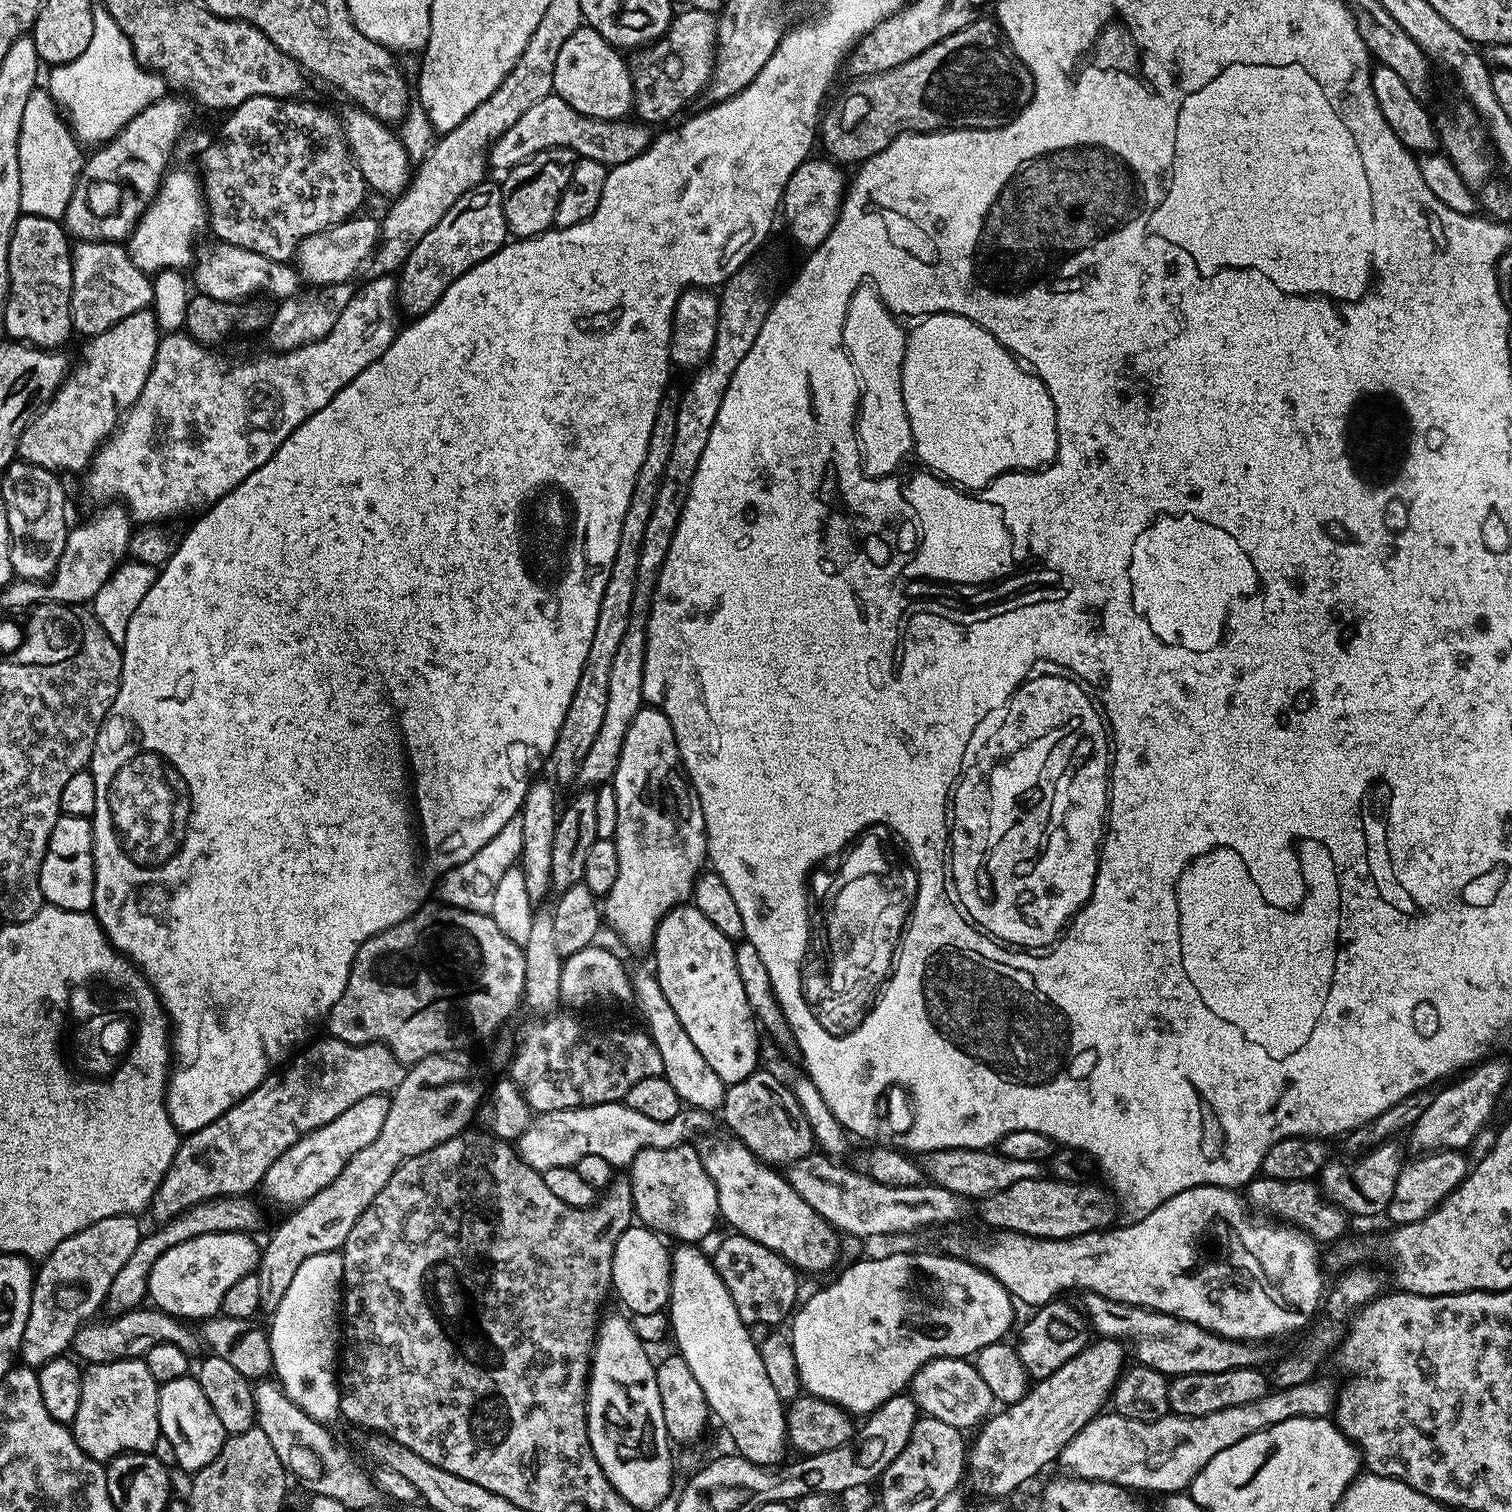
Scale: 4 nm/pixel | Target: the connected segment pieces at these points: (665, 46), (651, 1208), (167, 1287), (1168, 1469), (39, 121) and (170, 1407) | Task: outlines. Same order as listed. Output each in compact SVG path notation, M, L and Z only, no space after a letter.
M692 8L689 12L677 11L672 25L659 40L631 53L634 112L645 125L667 125L675 121L675 116L707 88L712 77L712 65L716 63L716 22L715 15L711 16L700 8Z
M691 1143L670 1146L669 1148L647 1148L633 1158L630 1165L630 1179L632 1182L632 1197L636 1207L634 1216L641 1225L651 1228L665 1237L673 1236L676 1242L696 1244L704 1242L712 1232L716 1220L721 1219L718 1206L718 1190L716 1183L706 1174L702 1166L702 1158L696 1153Z
M211 1232L170 1246L150 1270L147 1299L159 1311L184 1322L199 1322L217 1315L226 1290L238 1278L253 1275L259 1265L262 1248L252 1238L247 1232Z
M1313 1378L1302 1386L1269 1390L1258 1402L1250 1402L1246 1406L1228 1406L1226 1410L1216 1410L1214 1414L1201 1416L1169 1414L1154 1422L1138 1422L1134 1418L1119 1416L1115 1410L1108 1410L1086 1422L1086 1426L1082 1426L1082 1430L1078 1430L1074 1438L1070 1438L1068 1445L1060 1451L1058 1464L1059 1467L1064 1467L1063 1471L1067 1475L1074 1476L1078 1480L1110 1482L1136 1494L1184 1492L1191 1485L1198 1470L1202 1470L1206 1462L1214 1458L1214 1454L1222 1454L1222 1450L1234 1446L1234 1442L1242 1442L1242 1438L1250 1438L1250 1434L1258 1434L1258 1430L1278 1426L1278 1422L1286 1422L1288 1418L1331 1417L1336 1407L1338 1392L1335 1387L1332 1389L1326 1381L1320 1379Z
M37 90L26 102L18 146L20 210L25 216L60 220L68 208L76 183L82 179L84 156L71 127L47 91Z
M191 1375L182 1378L174 1378L174 1382L166 1382L160 1385L158 1394L158 1422L160 1434L174 1446L174 1458L176 1468L179 1471L195 1474L214 1458L218 1458L218 1450L222 1450L226 1433L221 1420L214 1414L206 1394L202 1394L202 1386Z

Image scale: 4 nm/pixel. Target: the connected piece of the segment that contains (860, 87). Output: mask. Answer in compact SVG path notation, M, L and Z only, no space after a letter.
M981 18L970 22L970 26L958 30L954 34L950 34L950 38L930 46L930 50L918 54L918 58L910 58L910 62L902 62L902 66L879 72L873 76L856 78L851 82L853 84L845 90L844 97L832 109L829 107L823 113L818 125L819 143L821 145L824 143L825 150L829 152L825 153L841 166L849 166L848 164L859 166L863 164L864 161L871 158L874 154L886 150L886 146L890 146L890 142L894 137L902 136L906 132L943 132L950 128L1001 128L1003 124L1007 124L1027 104L1028 99L1032 96L1032 75L1028 73L1028 67L1013 52L1012 47L1008 45L1007 38L1004 37L1004 31L1001 30L999 24L992 18Z

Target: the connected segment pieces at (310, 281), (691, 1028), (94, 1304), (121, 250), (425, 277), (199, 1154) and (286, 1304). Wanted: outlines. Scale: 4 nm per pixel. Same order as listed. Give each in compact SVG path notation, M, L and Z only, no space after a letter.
M357 214L341 224L332 224L318 234L310 234L296 248L294 267L301 281L308 286L346 284L360 267L371 261L376 245L380 243L380 220L377 217Z
M690 902L676 905L658 922L656 933L652 939L651 955L656 955L656 981L662 986L662 994L666 994L666 1002L674 1014L678 1014L678 1022L682 1022L682 1030L690 1034L690 1042L706 1058L710 1070L722 1078L725 1086L734 1082L742 1082L742 1078L750 1078L750 1074L758 1071L756 1064L760 1060L761 1029L756 1023L756 1015L750 1010L750 1002L746 1002L746 990L742 986L742 978L738 978L738 962L736 961L736 944L722 934L703 916Z
M135 1215L102 1218L102 1222L94 1222L94 1226L86 1226L86 1230L78 1230L70 1238L58 1242L58 1246L43 1260L39 1261L32 1282L30 1298L30 1318L26 1318L26 1330L22 1334L19 1359L29 1368L40 1369L46 1362L65 1355L71 1349L72 1340L79 1328L93 1319L96 1311L104 1308L104 1299L108 1296L110 1282L118 1275L118 1270L126 1266L126 1258L134 1254L134 1246L138 1246L142 1229Z
M82 240L72 248L72 330L91 338L110 330L122 318L130 318L154 300L149 273L138 270L123 243L110 240Z
M485 182L466 190L446 214L438 221L438 226L410 250L404 264L398 269L398 304L401 309L415 318L428 312L446 294L446 290L466 270L478 266L490 258L499 248L509 243L510 233L504 213L504 194L499 183Z
M331 1038L323 1039L314 1041L312 1045L309 1043L300 1050L305 1052L297 1051L283 1065L282 1070L273 1071L229 1112L214 1118L210 1126L202 1126L202 1130L187 1133L181 1139L180 1148L174 1154L172 1164L161 1184L157 1186L151 1201L150 1213L152 1212L156 1222L172 1220L201 1200L216 1200L220 1196L248 1196L252 1191L256 1192L270 1166L278 1161L283 1152L290 1150L294 1142L298 1142L306 1133L326 1126L326 1122L334 1122L334 1118L338 1118L342 1110L350 1110L354 1102L362 1102L362 1098L371 1096L391 1094L402 1082L405 1065L398 1058L394 1058L386 1045L351 1044Z
M339 1251L314 1254L314 1258L306 1258L286 1294L282 1294L282 1302L271 1313L272 1328L267 1329L270 1350L272 1351L272 1372L280 1388L299 1408L317 1418L329 1416L339 1421L340 1385L338 1383L338 1337L342 1332L342 1285L344 1282L344 1258Z

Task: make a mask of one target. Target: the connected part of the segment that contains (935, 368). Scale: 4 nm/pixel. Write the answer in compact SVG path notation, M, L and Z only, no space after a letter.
M929 312L913 324L916 325L913 328L909 327L906 332L900 373L902 374L902 402L906 402L906 418L910 418L914 456L924 463L921 465L927 471L939 476L941 480L946 480L949 484L955 484L964 490L985 488L990 481L997 480L1003 472L1035 472L1047 468L1055 460L1058 450L1058 418L1054 410L1054 398L1050 398L1050 390L1044 385L1043 380L1013 356L1010 349L1002 346L1002 342L998 342L998 338L990 334L990 330L978 326L978 322L970 318L953 312Z

